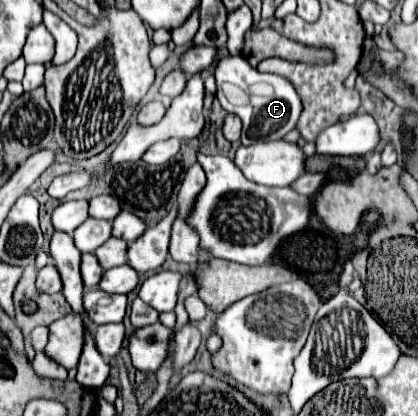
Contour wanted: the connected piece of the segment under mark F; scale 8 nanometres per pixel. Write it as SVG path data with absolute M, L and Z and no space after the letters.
M228 55L216 61L214 77L218 85L218 101L224 111L234 113L242 119L242 145L252 145L256 141L274 141L282 139L288 131L294 129L300 113L302 101L290 81L270 73L258 73L244 57Z

